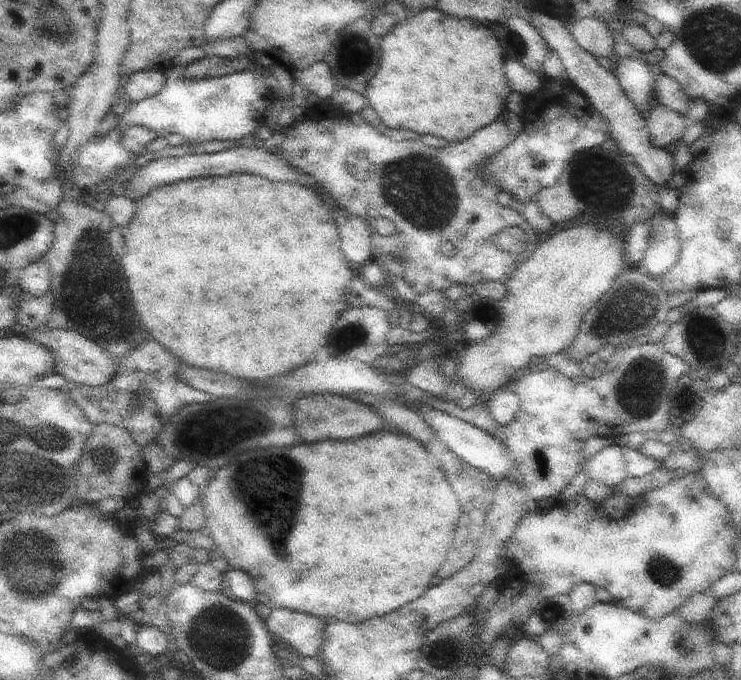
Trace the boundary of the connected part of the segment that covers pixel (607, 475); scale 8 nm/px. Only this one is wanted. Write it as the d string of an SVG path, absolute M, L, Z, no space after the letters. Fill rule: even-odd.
M616 443L597 452L589 461L584 461L584 468L590 479L615 487L629 476L624 451Z

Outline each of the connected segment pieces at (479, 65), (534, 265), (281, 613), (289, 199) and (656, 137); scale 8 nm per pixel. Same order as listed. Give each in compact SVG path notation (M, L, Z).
M437 8L426 9L415 15L401 18L401 21L386 36L383 36L381 49L383 52L381 64L376 74L369 80L365 95L369 100L369 105L377 112L380 120L388 128L408 129L418 134L431 134L436 138L444 138L446 142L457 143L470 138L478 130L492 124L494 120L498 120L500 115L507 109L508 96L510 96L510 92L514 91L505 73L507 58L500 48L498 39L494 36L494 32L484 28L484 25L474 19L450 17Z
M582 224L582 226L576 226L576 228L568 228L568 230L562 230L558 234L554 234L545 241L539 242L532 256L529 256L512 275L512 278L506 283L507 293L503 298L502 303L504 306L504 315L502 320L499 321L498 328L495 328L484 340L468 343L467 347L462 352L458 360L457 373L459 374L460 382L462 382L465 388L470 388L476 396L485 395L488 397L506 388L507 384L512 381L516 376L522 373L524 370L530 368L540 367L546 356L555 355L559 352L566 352L570 345L574 342L576 336L578 336L580 327L584 322L585 314L593 309L609 291L614 280L618 278L618 275L629 266L627 257L625 254L625 241L620 240L618 236L614 236L610 230L604 230L604 228L598 228L598 226L590 226L590 224Z
M273 608L270 616L265 619L268 629L277 634L280 647L291 649L299 657L311 656L319 660L319 650L324 642L326 623L324 619L298 611Z
M230 174L194 177L162 185L141 198L134 218L123 233L125 253L122 266L130 282L136 312L140 314L152 338L173 352L180 363L241 379L264 382L266 379L285 375L315 361L316 352L327 344L334 325L350 307L349 292L356 268L342 250L339 230L332 213L314 189L298 183L270 182L261 176Z
M660 100L656 102L646 122L652 144L665 149L671 149L674 142L678 142L686 134L689 124L684 115Z

